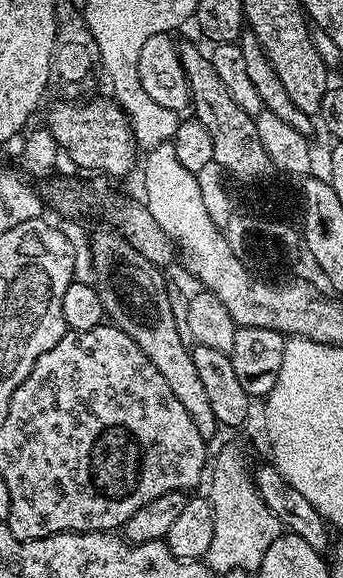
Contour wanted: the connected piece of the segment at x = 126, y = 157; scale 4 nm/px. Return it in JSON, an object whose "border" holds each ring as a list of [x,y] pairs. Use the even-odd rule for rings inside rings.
{"border":[[[106,97],[86,101],[83,105],[62,99],[59,105],[51,107],[44,125],[56,139],[59,150],[70,156],[72,164],[91,169],[94,173],[107,173],[110,177],[126,177],[133,171],[134,164],[135,169],[139,164],[140,146],[126,113],[117,101]]]}

